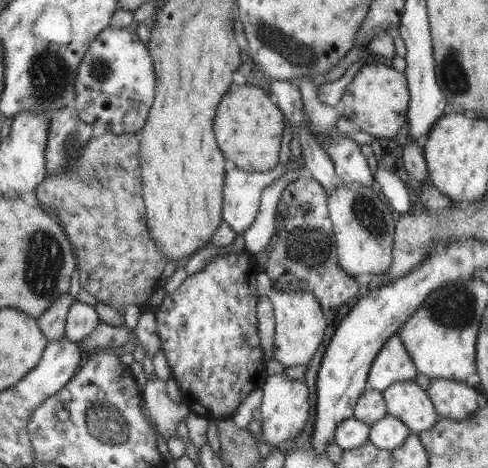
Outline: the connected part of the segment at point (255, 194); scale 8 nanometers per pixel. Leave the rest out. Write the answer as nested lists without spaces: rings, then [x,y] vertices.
[[[302,154],[299,159],[290,158],[287,163],[283,165],[279,163],[265,173],[250,172],[249,170],[242,170],[235,165],[229,164],[223,186],[222,221],[226,221],[237,234],[243,233],[255,221],[255,217],[257,217],[263,190],[285,174],[285,172],[295,168],[304,169]]]

